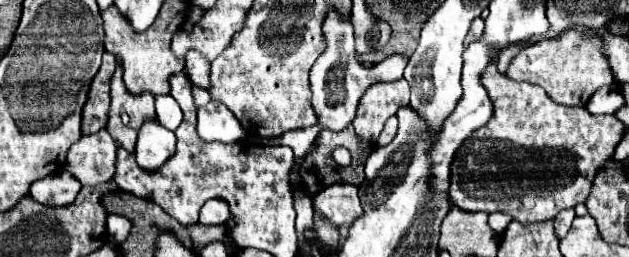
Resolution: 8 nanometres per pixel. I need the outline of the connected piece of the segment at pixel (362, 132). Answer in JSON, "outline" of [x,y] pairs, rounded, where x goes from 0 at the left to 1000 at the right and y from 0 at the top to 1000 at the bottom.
{"outline":[[[630,311],[630,319],[610,319],[610,327],[595,327],[579,358],[569,405],[566,436],[566,521],[579,545],[598,553],[614,467],[620,451],[630,451],[630,436],[652,389],[652,342],[649,319]]]}

